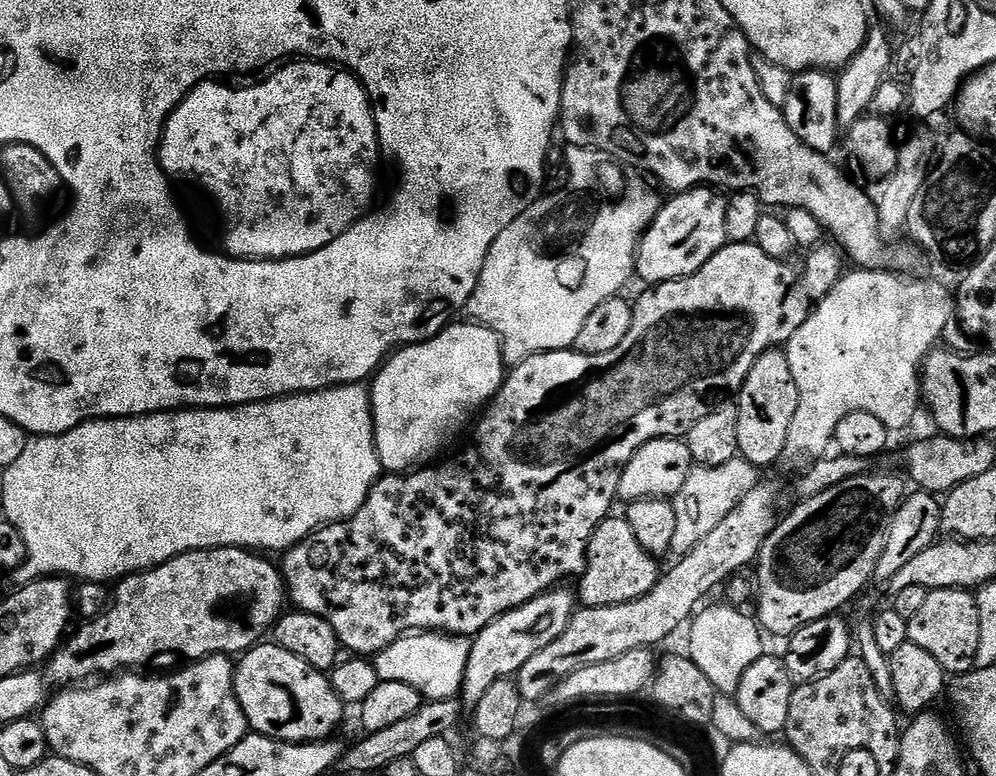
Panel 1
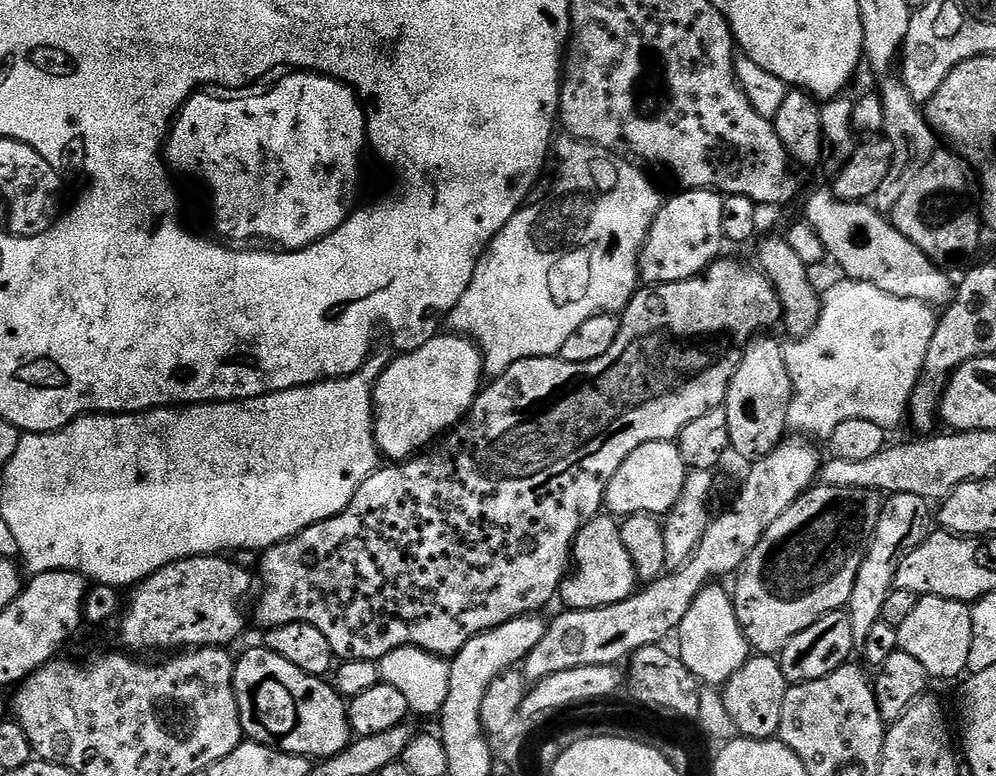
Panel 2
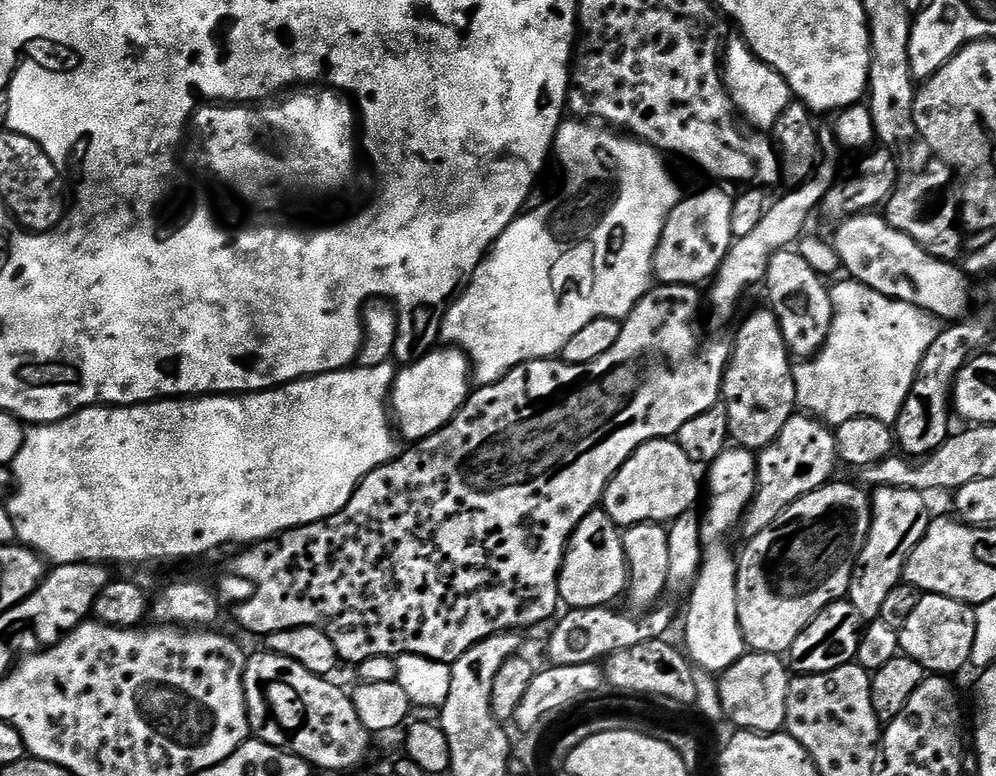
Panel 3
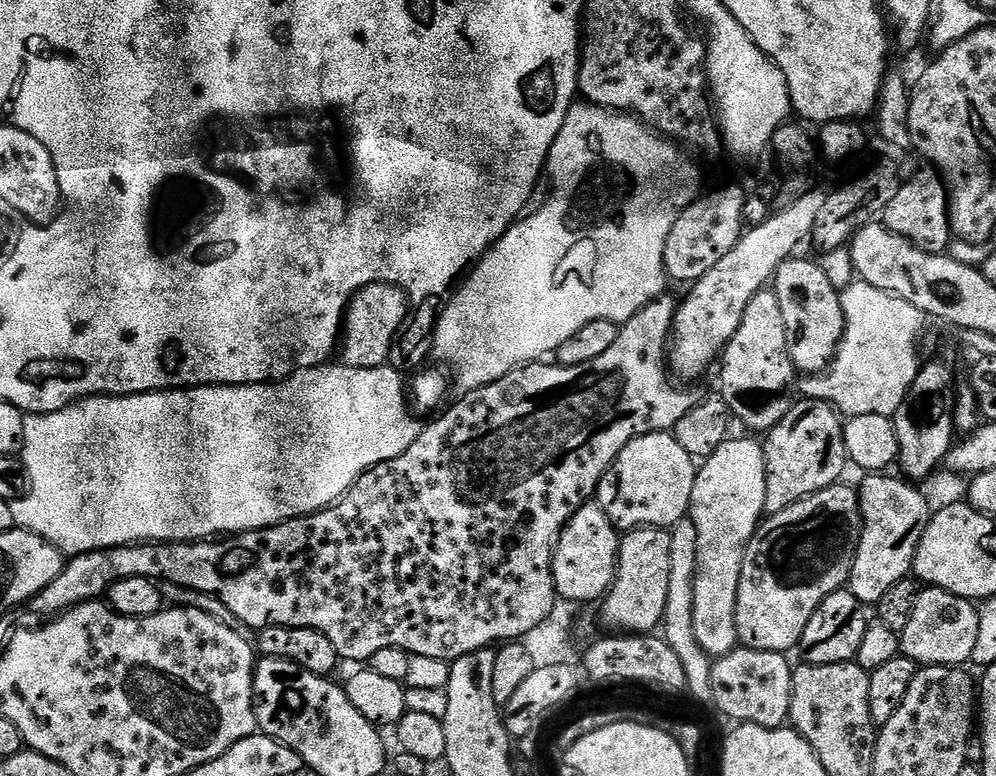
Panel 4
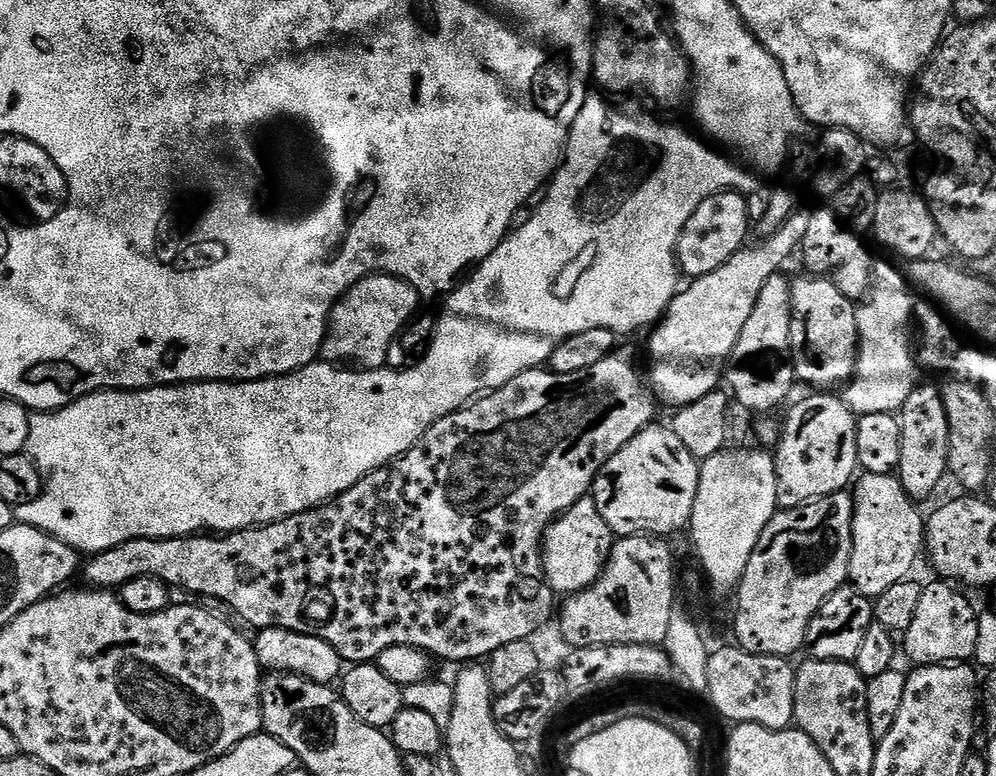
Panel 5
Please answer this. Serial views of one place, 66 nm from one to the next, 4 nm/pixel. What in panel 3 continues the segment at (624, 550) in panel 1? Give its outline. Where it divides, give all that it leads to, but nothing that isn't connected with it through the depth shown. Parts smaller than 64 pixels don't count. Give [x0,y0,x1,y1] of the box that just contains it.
[558,510,628,608]

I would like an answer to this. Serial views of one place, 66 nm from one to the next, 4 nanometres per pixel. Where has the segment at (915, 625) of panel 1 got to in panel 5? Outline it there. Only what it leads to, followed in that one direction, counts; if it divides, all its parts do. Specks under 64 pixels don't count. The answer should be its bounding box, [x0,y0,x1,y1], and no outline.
[902,582,980,666]

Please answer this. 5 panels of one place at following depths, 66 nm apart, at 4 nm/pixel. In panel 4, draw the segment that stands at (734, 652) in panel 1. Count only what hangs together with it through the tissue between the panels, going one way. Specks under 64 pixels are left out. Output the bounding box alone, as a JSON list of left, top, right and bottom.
[690,439,766,656]

